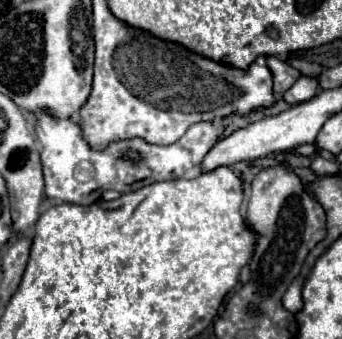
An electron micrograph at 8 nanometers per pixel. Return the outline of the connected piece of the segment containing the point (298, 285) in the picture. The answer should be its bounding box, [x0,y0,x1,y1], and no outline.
[282,274,304,312]

